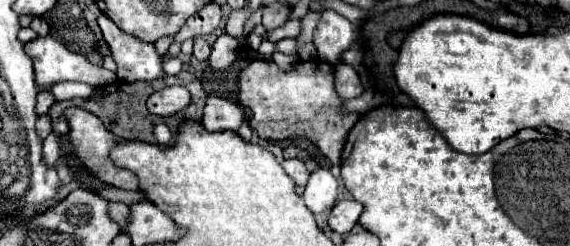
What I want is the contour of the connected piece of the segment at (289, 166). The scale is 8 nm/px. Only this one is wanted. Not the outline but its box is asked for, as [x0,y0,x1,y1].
[282,159,310,193]

